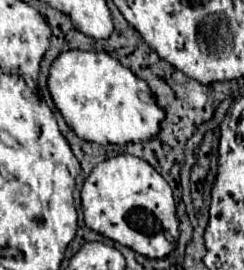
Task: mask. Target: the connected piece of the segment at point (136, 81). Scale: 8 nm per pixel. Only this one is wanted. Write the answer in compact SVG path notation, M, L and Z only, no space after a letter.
M65 51L51 65L47 83L67 125L85 141L101 145L143 143L161 131L165 109L157 105L149 85L105 51Z

